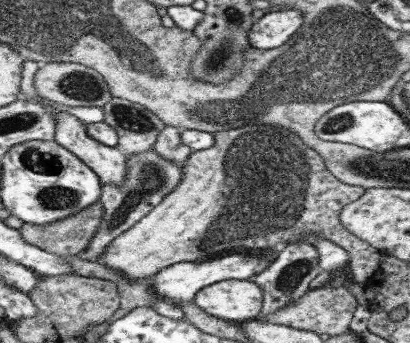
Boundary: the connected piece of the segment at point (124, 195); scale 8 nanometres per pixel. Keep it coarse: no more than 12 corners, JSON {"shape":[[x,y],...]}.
{"shape":[[153,148],[127,158],[121,185],[103,184],[92,260],[185,177]]}

